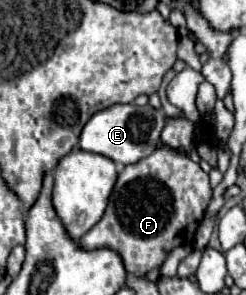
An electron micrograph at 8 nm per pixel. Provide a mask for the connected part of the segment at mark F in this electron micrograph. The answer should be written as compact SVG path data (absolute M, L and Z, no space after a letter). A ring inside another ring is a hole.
M161 145L149 157L123 167L101 221L91 227L79 243L83 249L111 247L123 257L127 273L145 275L161 267L171 249L187 243L187 231L189 243L193 243L211 195L209 173L187 153Z

